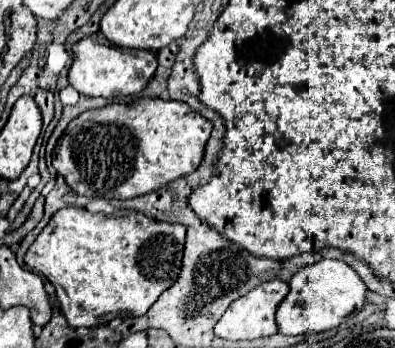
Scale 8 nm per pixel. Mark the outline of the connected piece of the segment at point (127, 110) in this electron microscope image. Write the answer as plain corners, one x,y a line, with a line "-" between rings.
136,98
132,102
112,102
104,108
82,112
60,136
52,154
52,166
66,178
66,184
80,196
98,198
136,198
166,186
168,182
194,172
204,156
212,122
178,100

